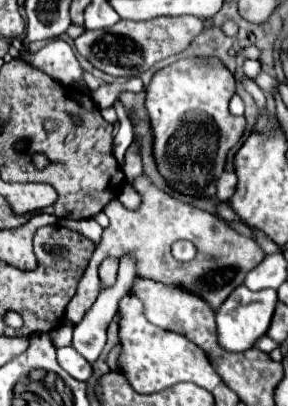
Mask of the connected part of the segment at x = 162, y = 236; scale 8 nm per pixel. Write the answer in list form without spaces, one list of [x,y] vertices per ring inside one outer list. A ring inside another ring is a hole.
[[[133,139],[125,153],[123,173],[129,179],[129,185],[141,195],[141,205],[135,211],[125,209],[117,199],[107,203],[103,213],[109,217],[109,227],[103,231],[101,243],[97,247],[95,257],[89,261],[89,267],[85,269],[75,297],[69,301],[65,317],[77,325],[85,313],[91,309],[95,299],[99,297],[99,265],[107,257],[121,259],[125,255],[131,255],[135,259],[135,275],[151,281],[159,281],[163,285],[173,285],[179,289],[185,289],[189,293],[195,293],[197,297],[203,297],[211,309],[219,309],[219,305],[231,295],[235,287],[239,287],[245,279],[245,275],[257,267],[265,251],[249,237],[243,237],[235,233],[223,219],[217,215],[211,215],[207,211],[189,204],[181,203],[172,195],[157,189],[147,175],[143,175],[143,163],[139,153],[139,141]],[[133,179],[133,181],[131,181]],[[169,239],[189,239],[197,247],[197,255],[193,261],[181,263],[175,261],[169,251]]]

